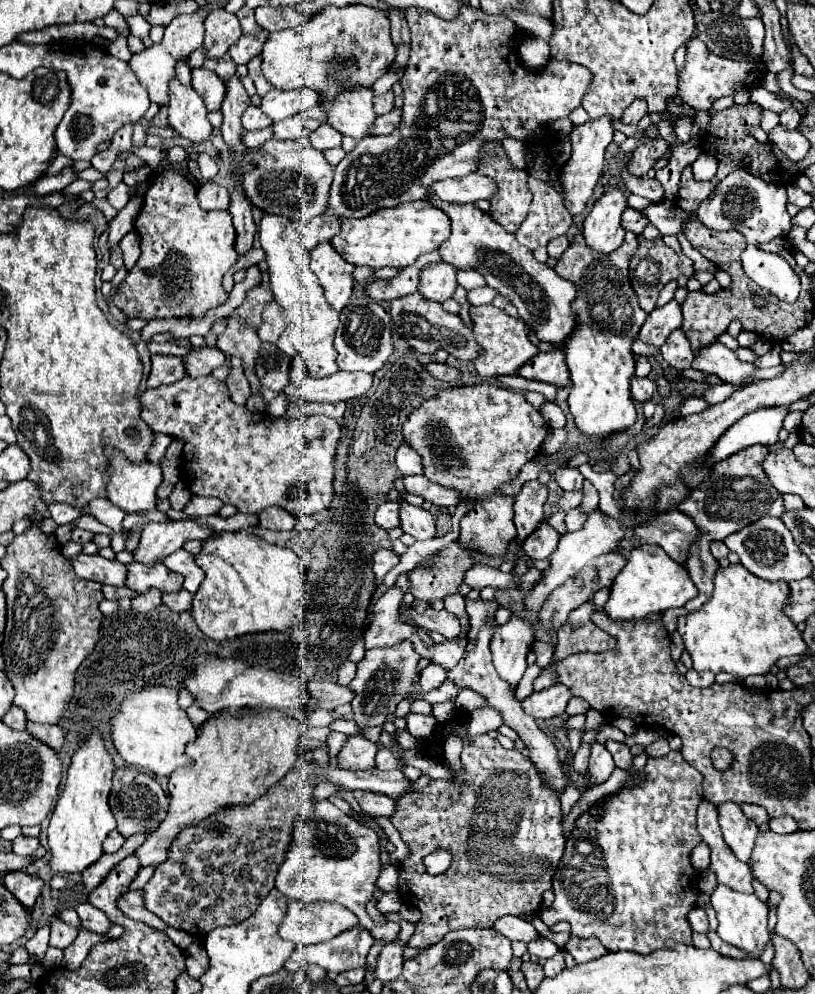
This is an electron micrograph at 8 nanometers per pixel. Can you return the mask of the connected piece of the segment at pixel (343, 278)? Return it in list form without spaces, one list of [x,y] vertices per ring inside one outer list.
[[[324,241],[312,249],[312,271],[318,275],[326,299],[336,311],[342,311],[352,295],[354,269],[356,265],[342,261],[340,253],[330,245],[330,241]]]

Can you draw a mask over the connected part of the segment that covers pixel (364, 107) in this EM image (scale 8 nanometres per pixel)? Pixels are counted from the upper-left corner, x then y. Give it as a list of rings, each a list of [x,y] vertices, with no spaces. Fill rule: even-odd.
[[[354,89],[340,93],[334,105],[324,107],[328,111],[328,123],[342,135],[352,137],[356,141],[372,137],[372,127],[378,117],[374,113],[372,99],[372,89]]]

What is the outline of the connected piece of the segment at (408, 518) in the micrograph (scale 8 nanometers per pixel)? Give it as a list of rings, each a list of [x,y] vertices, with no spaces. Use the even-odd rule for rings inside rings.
[[[402,503],[400,527],[404,533],[410,533],[416,541],[428,541],[436,537],[436,521],[432,513],[408,503]]]

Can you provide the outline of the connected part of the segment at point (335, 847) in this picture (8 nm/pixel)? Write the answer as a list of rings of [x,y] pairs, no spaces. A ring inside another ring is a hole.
[[[326,799],[316,803],[316,811],[310,819],[302,819],[298,823],[294,843],[278,869],[276,889],[284,897],[298,899],[302,903],[340,903],[360,917],[362,927],[366,927],[375,939],[390,943],[397,939],[399,924],[388,922],[378,925],[372,923],[366,913],[366,903],[376,893],[380,869],[380,847],[376,833],[350,819]]]

